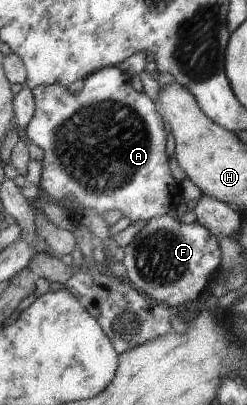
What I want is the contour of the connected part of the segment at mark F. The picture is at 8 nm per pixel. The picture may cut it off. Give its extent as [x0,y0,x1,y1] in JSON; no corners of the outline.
[124,213,223,305]

